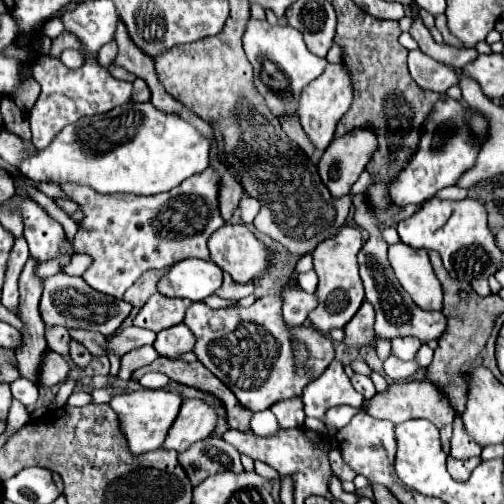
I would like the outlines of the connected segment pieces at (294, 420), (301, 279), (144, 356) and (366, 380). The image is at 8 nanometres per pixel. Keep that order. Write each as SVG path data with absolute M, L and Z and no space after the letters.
M289 398L273 404L271 412L277 416L277 422L281 428L299 428L305 422L303 402L301 398Z
M311 270L311 272L305 272L305 274L299 274L299 276L297 276L297 282L299 282L299 286L301 286L305 292L313 294L315 288L317 288L317 274L315 274L313 270Z
M141 346L141 348L137 348L137 350L131 350L131 352L127 352L127 354L121 358L119 374L117 374L117 376L119 376L121 380L129 380L131 374L133 374L133 370L151 364L157 356L159 356L159 354L157 354L157 350L155 350L153 346Z
M353 374L353 376L351 376L351 384L353 384L353 388L355 388L357 392L361 392L367 400L375 394L375 386L373 386L373 382L371 382L371 378L369 378L369 376Z

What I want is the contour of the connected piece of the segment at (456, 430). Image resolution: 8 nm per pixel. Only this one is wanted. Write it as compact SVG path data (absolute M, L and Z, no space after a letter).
M455 416L455 420L453 420L453 438L451 438L451 452L449 454L453 458L459 458L459 460L467 460L467 458L473 458L473 456L481 454L481 446L475 444L467 436L459 416Z

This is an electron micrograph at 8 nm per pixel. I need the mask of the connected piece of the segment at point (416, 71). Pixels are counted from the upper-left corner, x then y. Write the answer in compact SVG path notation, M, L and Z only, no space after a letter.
M411 50L409 52L409 72L413 80L419 84L423 90L439 92L445 94L447 88L457 84L457 74L453 72L451 66L445 66L421 50Z

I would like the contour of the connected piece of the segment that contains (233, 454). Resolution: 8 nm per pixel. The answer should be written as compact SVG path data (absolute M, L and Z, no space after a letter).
M213 436L191 444L185 452L179 452L179 464L187 472L193 486L201 484L201 480L217 474L219 470L243 470L239 462L239 452L225 440Z

